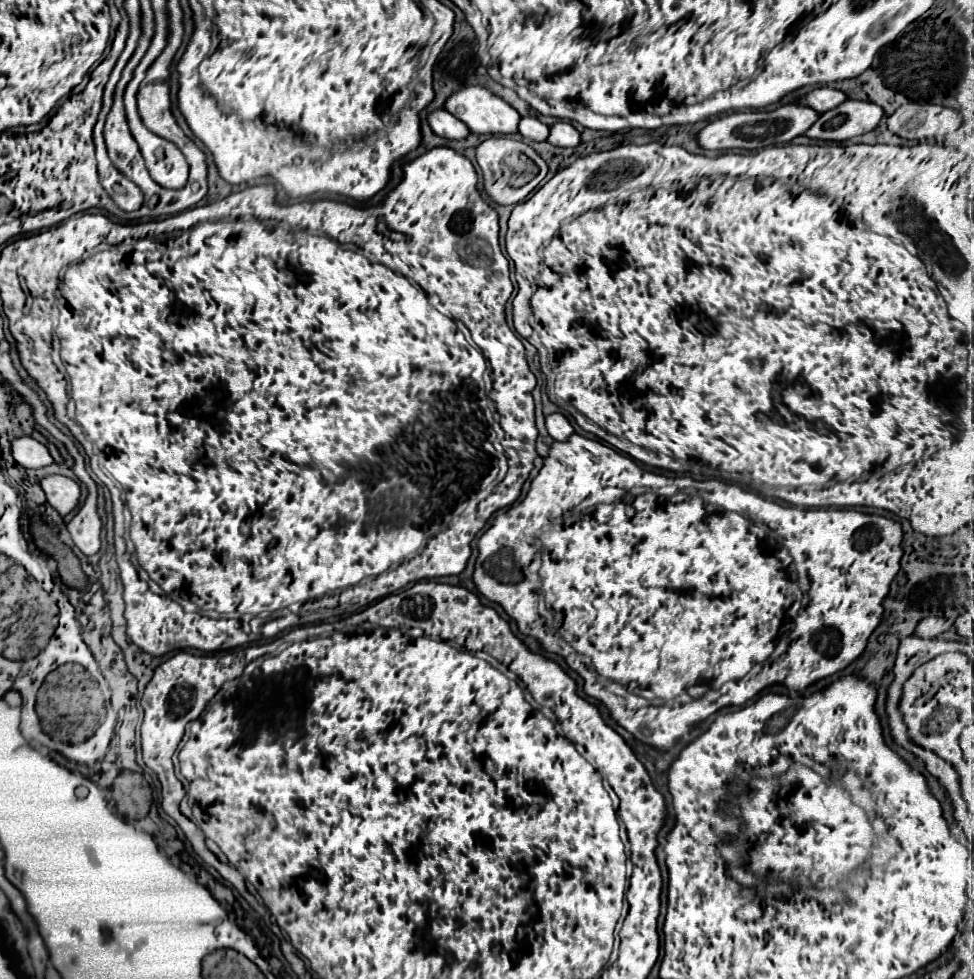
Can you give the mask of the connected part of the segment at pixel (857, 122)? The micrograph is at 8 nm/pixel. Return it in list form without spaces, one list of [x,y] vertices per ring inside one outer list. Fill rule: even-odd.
[[[846,100],[838,108],[818,116],[818,120],[804,132],[804,136],[824,142],[842,142],[874,130],[882,118],[884,112],[880,106],[872,102]]]

